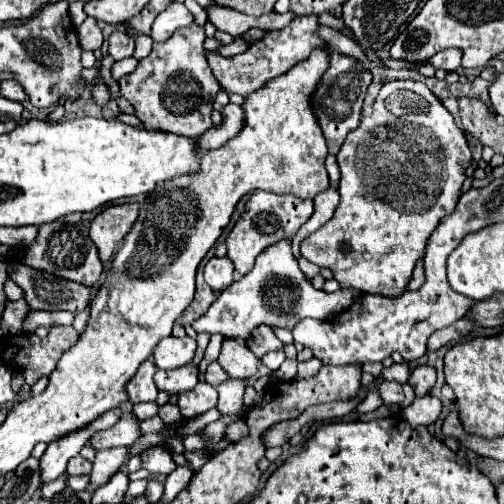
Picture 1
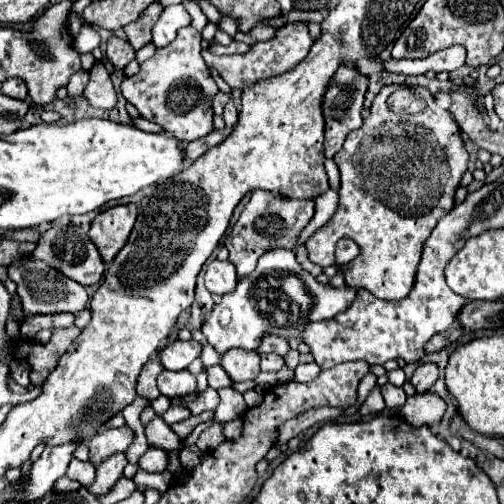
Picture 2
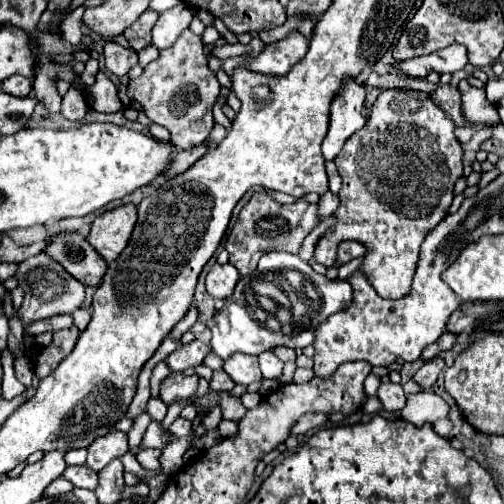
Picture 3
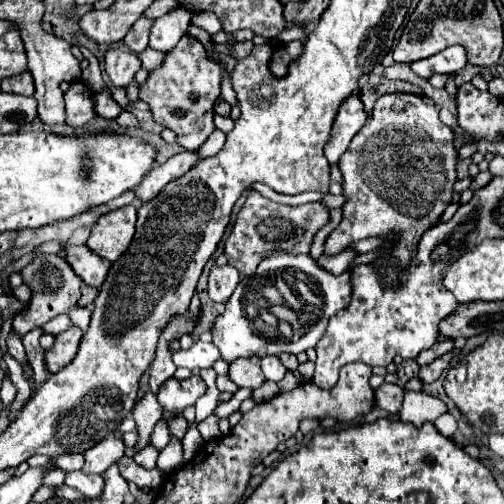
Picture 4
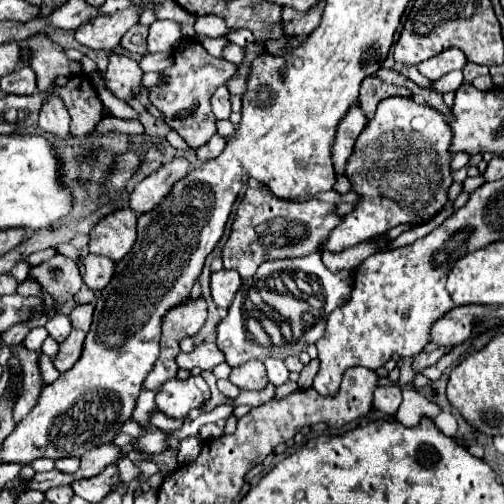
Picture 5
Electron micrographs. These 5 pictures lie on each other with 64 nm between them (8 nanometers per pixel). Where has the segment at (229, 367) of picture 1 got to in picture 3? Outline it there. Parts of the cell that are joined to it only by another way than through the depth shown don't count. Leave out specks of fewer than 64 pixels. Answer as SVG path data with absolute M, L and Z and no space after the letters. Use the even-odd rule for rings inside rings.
M236 352L228 360L224 360L224 370L236 384L248 386L250 382L262 378L262 372L258 368L258 358L242 352Z

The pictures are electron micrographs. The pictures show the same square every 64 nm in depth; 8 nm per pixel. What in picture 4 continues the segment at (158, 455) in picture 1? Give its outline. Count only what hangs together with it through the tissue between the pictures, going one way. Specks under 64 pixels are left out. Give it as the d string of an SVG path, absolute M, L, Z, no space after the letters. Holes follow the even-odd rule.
M146 446L146 448L142 448L142 450L138 450L136 454L134 454L134 460L140 464L140 466L144 466L144 468L156 468L156 458L158 458L158 450L154 450L154 446Z

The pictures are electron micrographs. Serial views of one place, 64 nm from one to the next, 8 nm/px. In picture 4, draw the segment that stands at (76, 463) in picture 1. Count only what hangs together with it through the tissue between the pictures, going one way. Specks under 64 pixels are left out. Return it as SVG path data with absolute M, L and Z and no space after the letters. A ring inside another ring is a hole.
M74 470L66 472L64 484L78 488L88 498L96 498L100 494L100 488L104 488L104 478L96 474L84 474L82 470Z

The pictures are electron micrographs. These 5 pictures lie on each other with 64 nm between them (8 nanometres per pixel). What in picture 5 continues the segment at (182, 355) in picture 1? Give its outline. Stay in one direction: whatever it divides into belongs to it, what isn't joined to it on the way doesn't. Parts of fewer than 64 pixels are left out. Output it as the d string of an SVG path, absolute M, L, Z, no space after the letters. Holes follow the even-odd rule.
M202 342L202 344L194 346L194 350L190 354L180 352L176 358L176 364L186 370L194 370L194 368L212 370L220 362L224 362L224 354L218 350L218 346L214 342Z

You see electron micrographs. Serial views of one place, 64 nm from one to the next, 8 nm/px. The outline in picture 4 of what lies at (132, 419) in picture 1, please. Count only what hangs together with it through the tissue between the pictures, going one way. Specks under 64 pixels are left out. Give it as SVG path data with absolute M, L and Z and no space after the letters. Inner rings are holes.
M112 432L86 452L86 462L82 470L88 474L102 474L108 466L112 466L124 456L124 450L126 446L122 442L122 434Z

